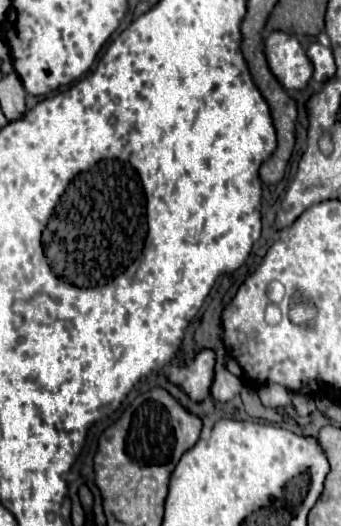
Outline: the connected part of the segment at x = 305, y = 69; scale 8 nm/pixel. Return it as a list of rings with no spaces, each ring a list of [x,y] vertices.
[[[271,32],[265,38],[265,58],[285,90],[301,90],[311,80],[313,66],[299,40],[291,34]]]

